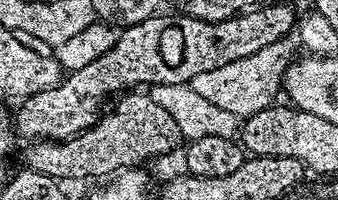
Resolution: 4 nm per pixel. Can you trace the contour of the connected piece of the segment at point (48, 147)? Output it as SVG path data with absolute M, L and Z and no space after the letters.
M124 92L115 100L117 100L116 107L113 110L105 109L96 123L81 134L64 142L33 141L24 154L23 165L29 170L42 172L57 180L65 180L64 178L108 180L117 172L143 167L145 165L143 162L148 162L151 158L160 158L163 154L170 153L176 145L177 147L181 145L182 131L178 128L178 124L174 124L174 116L170 116L170 112L166 112L160 104L154 104L151 93Z

